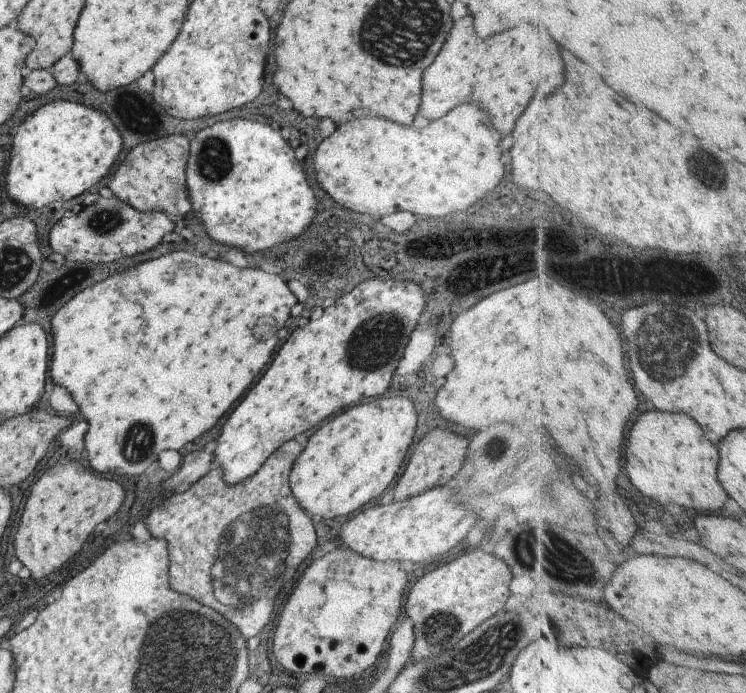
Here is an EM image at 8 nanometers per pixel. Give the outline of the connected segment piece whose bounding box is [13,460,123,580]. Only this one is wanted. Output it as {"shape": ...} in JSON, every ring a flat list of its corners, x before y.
{"shape":[[67,460,67,464,55,464,53,468,45,470,29,488,29,496,23,504,23,512,17,522,17,530,13,534,13,554,15,558,29,570,33,580,45,578,61,568,65,560,69,560,87,540,93,526,113,516,123,500,123,490,117,482,105,480,103,476,95,476,95,472,87,472,83,464,75,464,75,460]]}

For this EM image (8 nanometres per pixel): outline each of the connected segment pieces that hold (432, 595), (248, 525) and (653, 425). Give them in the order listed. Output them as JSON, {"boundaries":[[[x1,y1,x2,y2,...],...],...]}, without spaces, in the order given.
{"boundaries":[[[469,550,451,562,453,564,443,564,425,572,421,578,416,576,407,594,403,610,411,620,414,634,412,656,407,663,429,658,451,648,472,628,493,616,497,610,502,611,507,607,508,584,512,578,501,560,483,554,481,550]],[[289,440,274,450,251,476,232,485,223,480,222,470,213,465,205,476,181,492,170,492,142,521,151,537,162,538,166,544,170,587,227,616,244,640,267,628,267,620,275,612,275,596,289,584,315,542,313,524,288,487,291,464,299,452,301,446]],[[645,412,631,428,626,468,633,484,657,503,671,502,701,512,717,512,729,498,717,478,719,450,687,414]]]}

